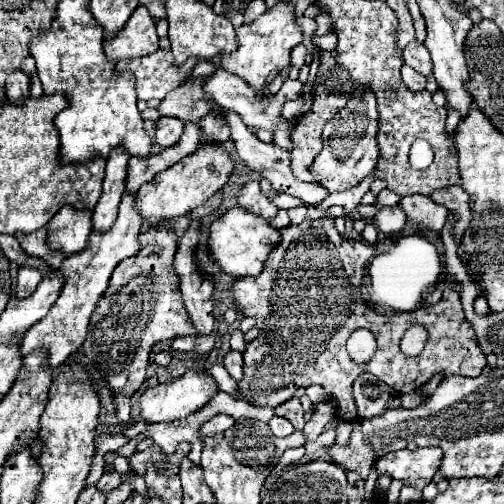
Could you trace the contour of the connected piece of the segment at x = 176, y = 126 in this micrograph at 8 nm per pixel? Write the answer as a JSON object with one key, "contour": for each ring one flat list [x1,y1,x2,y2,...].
{"contour":[[160,117,156,121,156,143,160,147,174,147,184,133,184,121,172,117]]}

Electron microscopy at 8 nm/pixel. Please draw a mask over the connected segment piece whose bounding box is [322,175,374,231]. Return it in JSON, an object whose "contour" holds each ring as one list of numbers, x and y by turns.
{"contour":[[368,175,358,187,354,187,352,191,344,191,344,193,330,193,328,199,324,199,322,207,328,209,330,205,342,205,346,209,346,230,353,229,353,222,350,221,350,211,356,209,360,205,360,199,364,197,364,193,370,191,370,183,372,183,372,175]]}

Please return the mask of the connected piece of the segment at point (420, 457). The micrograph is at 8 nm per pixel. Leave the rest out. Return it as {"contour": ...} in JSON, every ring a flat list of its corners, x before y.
{"contour":[[418,447,416,451,402,449,376,459,374,469,378,471,378,475,400,479,408,487,424,489,438,471,440,459,442,459,440,447,424,447,424,449]]}

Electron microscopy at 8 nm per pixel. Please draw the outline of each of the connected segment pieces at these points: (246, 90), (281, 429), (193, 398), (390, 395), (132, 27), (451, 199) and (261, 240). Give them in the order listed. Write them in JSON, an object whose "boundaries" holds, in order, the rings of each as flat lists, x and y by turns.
{"boundaries":[[[218,67,212,75,208,75,204,81,202,81,202,89,206,91,206,95,210,99,214,99,220,107,226,107,230,111,236,111,242,121,250,127,250,129,268,129,268,131,278,131,278,113,280,113,280,107,290,101,290,99,296,99,300,95,300,89,302,89,302,83,300,81,292,81,292,79,286,79,284,85,280,87,278,93,270,93,266,91,264,97,258,97,256,91,252,87,248,87,240,77,224,71,222,67]],[[276,415,268,421,268,425,270,425,270,429,276,437,288,437,288,435,294,433,292,423,288,419,282,419,282,417,276,417]],[[188,371,184,377,174,379,170,383,158,385,154,389,146,389,140,395,140,417,146,423,168,423,168,421,176,421,182,419,190,413,196,413,198,409,202,409,214,395,216,395,216,383,212,381,210,375,202,373,202,371]],[[372,373,358,375,352,391,358,407,358,417,362,419,382,415,386,409,400,407,400,395,388,385,380,383,380,379,376,379]],[[138,5,120,35,112,37,112,43,104,45,106,57,114,63,122,59,144,57,154,51,158,51,156,23,144,5]],[[454,185,454,187,444,187,444,189,440,189,440,191,434,191,430,197,432,197,434,203,444,205,446,209,452,209,452,211,458,215,458,223,456,223,456,227,454,227,454,233,456,233,456,241,458,241,458,255,462,257,460,239,462,239,464,229,466,229,468,223,470,223,468,195,462,191,462,187]],[[232,207,224,215,220,215,210,225,210,239,208,239,208,257,228,275,232,277,248,277,260,275,264,259,268,257,270,249,280,241,280,233,270,227,268,219,256,217,242,207]]]}

